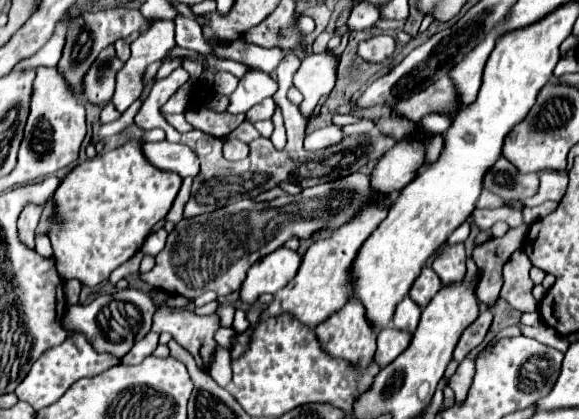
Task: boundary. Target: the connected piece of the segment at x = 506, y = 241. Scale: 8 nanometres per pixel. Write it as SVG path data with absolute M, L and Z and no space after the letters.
M527 226L513 228L501 238L489 236L483 244L477 244L473 248L473 260L481 272L479 282L475 286L475 294L487 306L497 300L499 290L503 286L503 276L501 276L503 264L517 248L521 248L521 244L525 242L525 234Z

